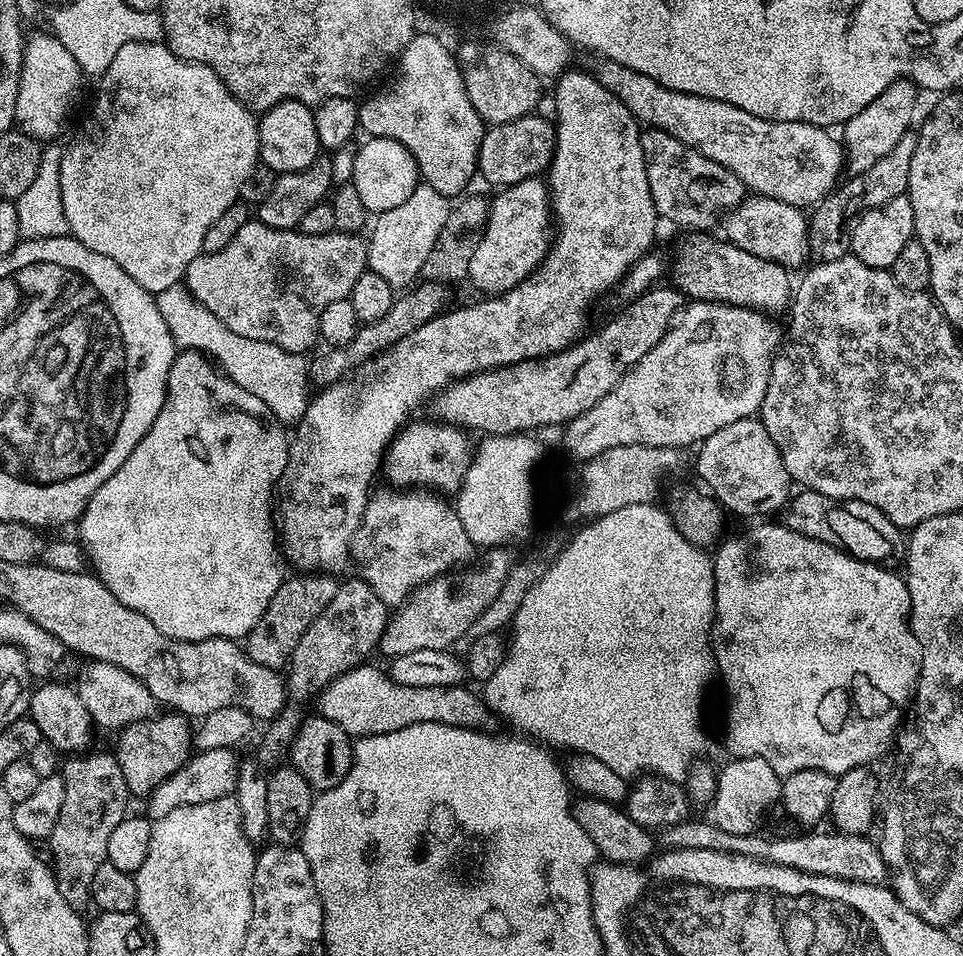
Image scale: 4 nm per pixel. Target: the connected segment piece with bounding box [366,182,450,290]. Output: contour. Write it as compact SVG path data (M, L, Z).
M417 184L414 194L410 194L402 206L394 206L394 210L386 210L375 217L376 229L372 237L366 240L368 268L382 274L382 278L386 278L393 289L407 289L421 275L423 263L430 257L435 240L439 238L446 223L449 209L449 197L434 190L429 184Z

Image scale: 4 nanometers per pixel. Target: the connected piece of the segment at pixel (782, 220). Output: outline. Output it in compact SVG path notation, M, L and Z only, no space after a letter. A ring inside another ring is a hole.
M752 194L745 198L739 206L732 209L731 212L727 213L727 215L723 217L722 228L724 224L723 235L734 246L738 246L739 248L746 250L750 254L758 254L758 258L766 258L770 262L778 262L779 264L784 265L784 267L789 270L795 270L795 268L798 267L804 259L809 259L810 256L810 249L808 247L808 221L809 217L806 215L805 209L803 208L795 208L795 206L792 204L787 204L786 202L782 202L781 200L775 200L774 198L770 198L769 196L757 196L755 194Z

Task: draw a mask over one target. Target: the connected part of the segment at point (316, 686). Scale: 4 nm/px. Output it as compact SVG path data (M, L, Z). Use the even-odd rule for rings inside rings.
M353 578L337 587L334 599L330 602L330 606L326 606L326 610L322 610L322 614L318 614L318 618L314 618L314 622L310 626L310 630L306 630L306 634L302 634L302 638L291 654L290 663L286 668L286 688L289 693L292 692L296 696L304 696L307 692L313 694L319 693L321 689L327 687L332 680L338 678L342 674L346 674L351 668L358 667L369 659L371 652L377 651L380 639L384 637L384 628L388 624L390 615L389 605L384 604L378 594L374 594L374 590L364 580Z

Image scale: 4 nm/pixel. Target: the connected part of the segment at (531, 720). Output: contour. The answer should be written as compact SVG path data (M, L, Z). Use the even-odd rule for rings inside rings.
M648 503L615 510L614 513L585 523L580 528L584 529L567 541L541 580L529 590L526 598L522 599L522 604L510 623L512 641L511 638L507 641L504 660L498 670L495 670L493 676L483 685L482 697L494 713L512 720L514 727L521 728L540 740L549 740L552 744L573 748L573 753L584 753L601 759L620 776L636 778L644 772L643 768L650 768L646 770L654 770L657 777L680 782L693 767L692 756L700 756L708 748L708 732L704 729L704 691L707 690L712 676L714 680L714 657L710 637L716 619L716 579L712 556L697 544L691 544L672 525L671 516L661 507L656 507L655 503ZM648 720L656 720L652 732L648 729Z

